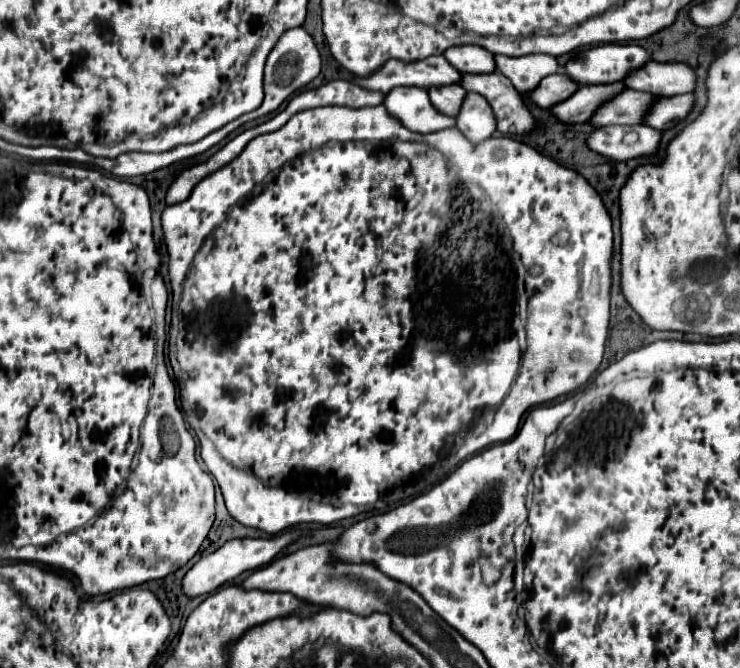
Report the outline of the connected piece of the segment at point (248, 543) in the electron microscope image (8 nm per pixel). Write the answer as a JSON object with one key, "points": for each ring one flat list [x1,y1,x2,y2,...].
{"points":[[285,533,285,535,279,535,279,537,273,537,273,539,233,539,233,541,227,541,223,547,219,547,217,551,209,553,209,555,203,555,183,577,181,581,181,589,187,597,197,597,197,595,205,595,205,593,211,593,215,591,219,585,235,579,237,575,241,575,243,571,253,571,253,569,259,569,267,563,273,561,273,557,283,549,287,547,293,539,297,537,297,533]]}

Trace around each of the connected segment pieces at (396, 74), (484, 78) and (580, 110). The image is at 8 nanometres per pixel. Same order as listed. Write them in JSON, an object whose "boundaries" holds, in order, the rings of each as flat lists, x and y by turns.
{"boundaries":[[[441,55,431,59,421,59,419,63,399,63,399,59,389,59,371,75,371,79,355,79,363,89,371,91,391,91,393,87,431,87,457,83,461,73,449,65]],[[463,73,463,83,459,83,465,91,475,91,483,95,497,119,497,131,521,135,535,127,535,119,525,107,521,93,515,91,507,77,495,73]],[[621,81,611,83,611,85,579,87,569,99,565,99,563,103,557,103,555,107,549,107,549,111,561,123,567,123,567,125,585,123,603,101,607,101,609,97,613,97,615,93,619,93,623,89,625,89,625,85]]]}

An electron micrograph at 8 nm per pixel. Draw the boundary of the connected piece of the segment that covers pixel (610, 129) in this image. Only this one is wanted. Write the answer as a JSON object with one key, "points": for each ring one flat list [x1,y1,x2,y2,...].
{"points":[[607,125,587,133,587,147,613,161,653,155,659,141,661,133,645,125]]}

